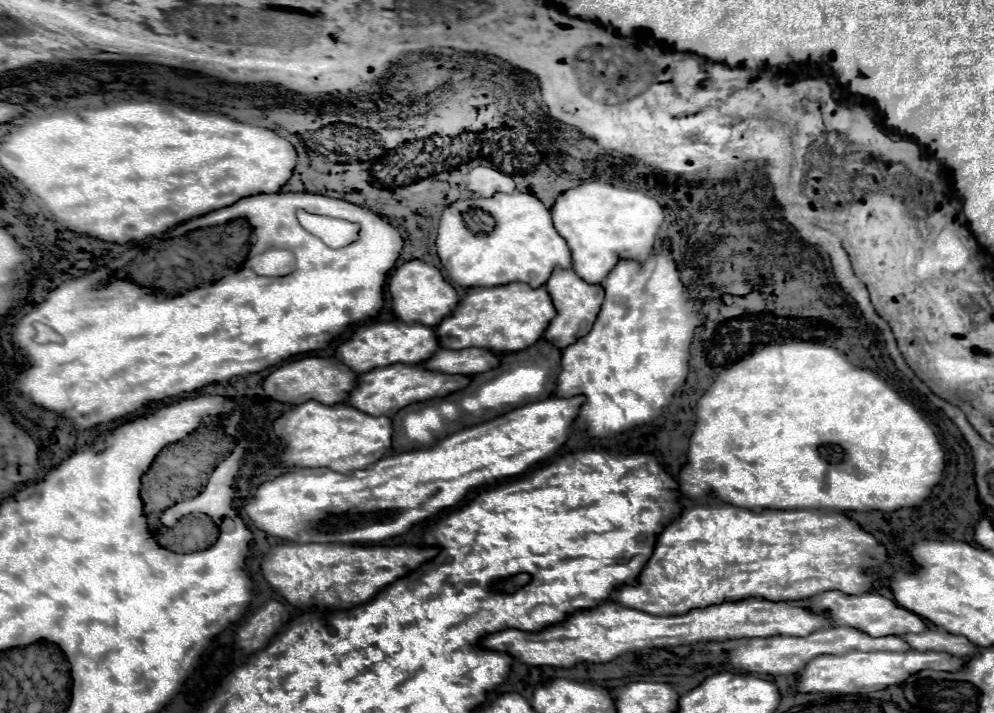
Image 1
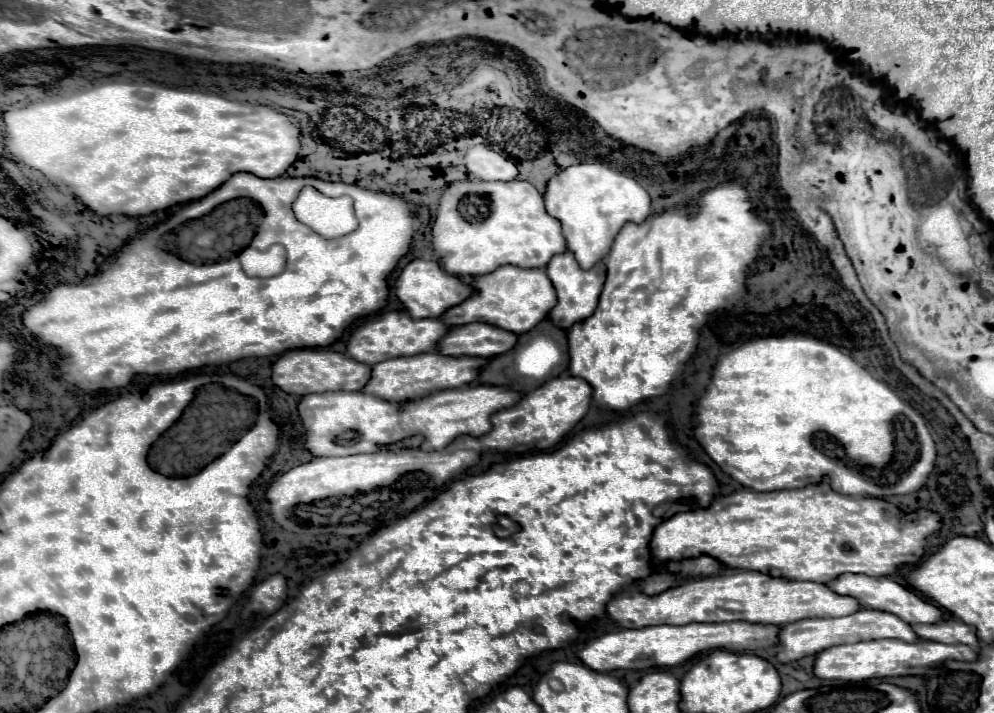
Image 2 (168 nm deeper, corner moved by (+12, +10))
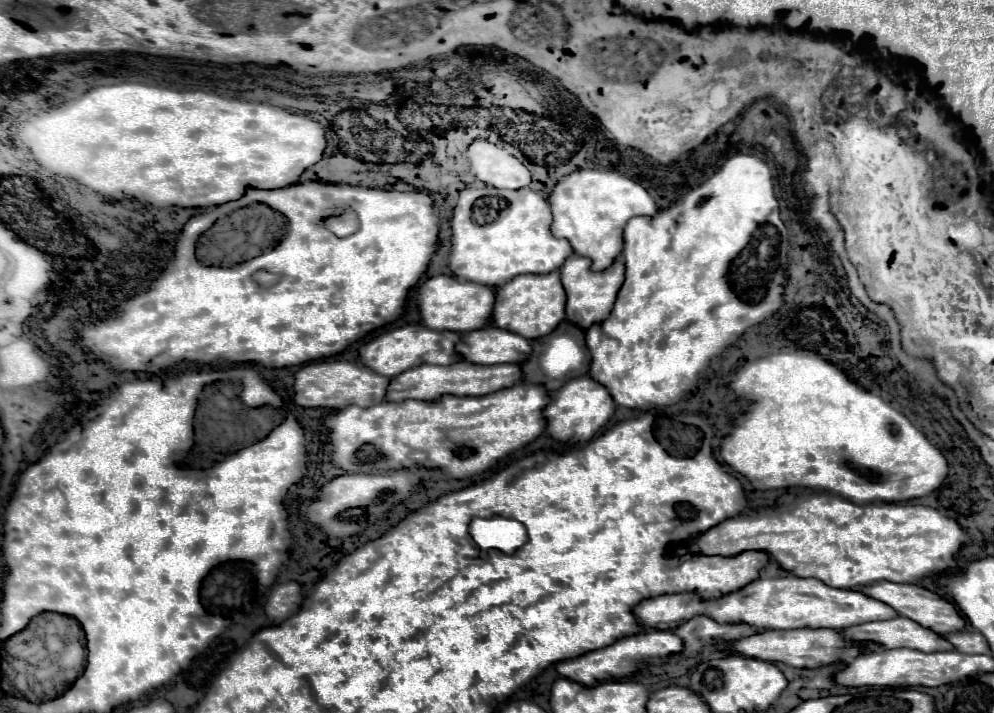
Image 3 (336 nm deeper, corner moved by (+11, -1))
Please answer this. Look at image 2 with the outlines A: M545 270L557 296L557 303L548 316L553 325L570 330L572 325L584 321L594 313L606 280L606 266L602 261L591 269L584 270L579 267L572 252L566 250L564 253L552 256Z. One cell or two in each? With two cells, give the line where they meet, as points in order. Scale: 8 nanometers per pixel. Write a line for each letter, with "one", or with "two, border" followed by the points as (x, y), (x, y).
A: one

